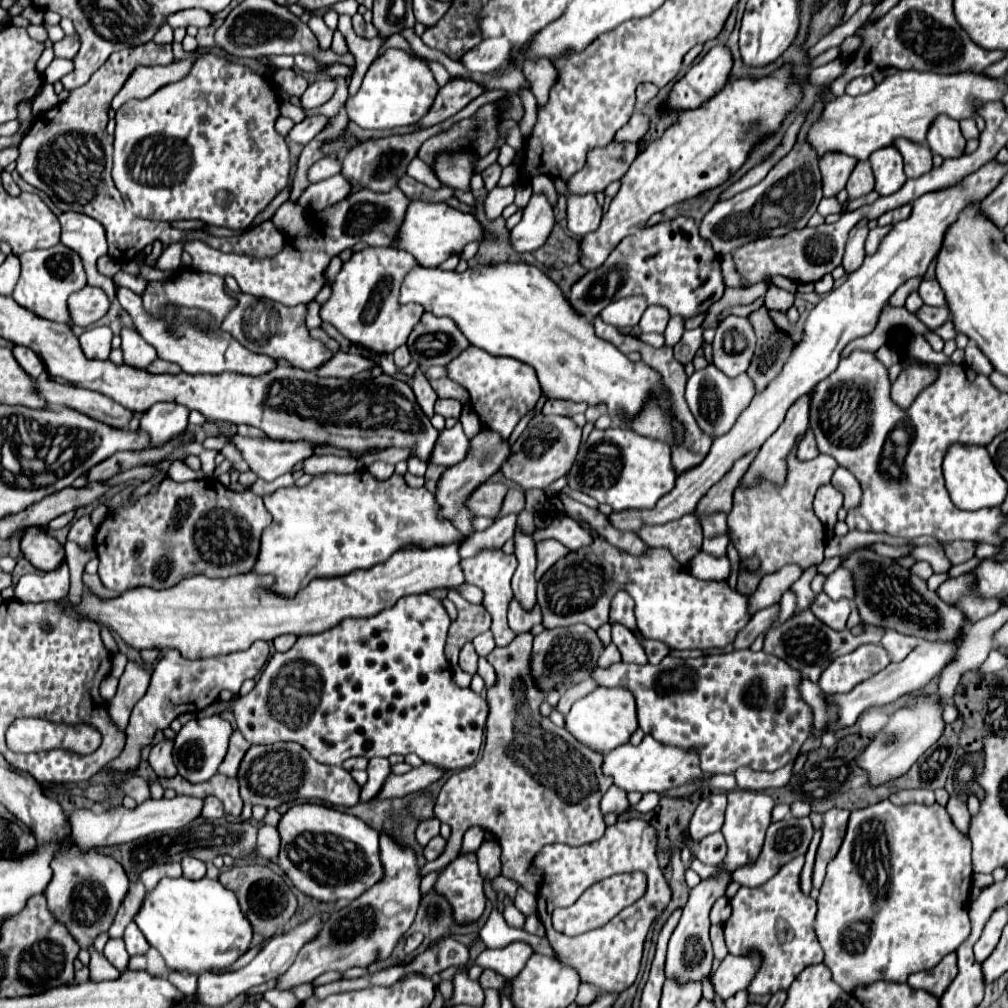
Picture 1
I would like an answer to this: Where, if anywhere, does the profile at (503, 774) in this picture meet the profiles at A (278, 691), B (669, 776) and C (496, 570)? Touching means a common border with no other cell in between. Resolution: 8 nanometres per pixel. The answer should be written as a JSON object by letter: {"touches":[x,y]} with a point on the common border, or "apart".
{"A":{"touches":[488,714]},"B":{"touches":[601,768]},"C":{"touches":[505,645]}}

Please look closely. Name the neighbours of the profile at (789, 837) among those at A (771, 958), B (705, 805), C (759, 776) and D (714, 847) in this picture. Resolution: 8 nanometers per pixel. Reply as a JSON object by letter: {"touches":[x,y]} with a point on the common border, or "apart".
{"A":{"touches":[774,874]},"B":"apart","C":"apart","D":"apart"}

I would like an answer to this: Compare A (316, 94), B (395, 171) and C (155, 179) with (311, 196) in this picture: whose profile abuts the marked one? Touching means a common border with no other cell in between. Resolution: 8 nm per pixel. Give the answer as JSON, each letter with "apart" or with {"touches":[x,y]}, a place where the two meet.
{"A":"apart","B":{"touches":[346,180]},"C":"apart"}

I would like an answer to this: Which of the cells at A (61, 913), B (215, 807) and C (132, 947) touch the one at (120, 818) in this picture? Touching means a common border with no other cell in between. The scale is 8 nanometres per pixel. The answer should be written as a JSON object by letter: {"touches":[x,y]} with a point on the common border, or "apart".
{"A":{"touches":[86,850]},"B":{"touches":[203,806]},"C":"apart"}

